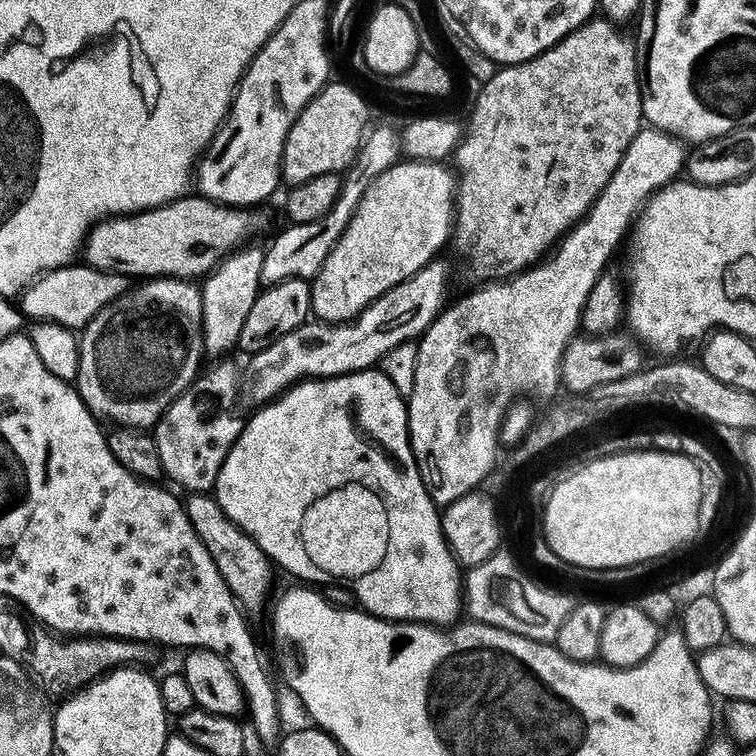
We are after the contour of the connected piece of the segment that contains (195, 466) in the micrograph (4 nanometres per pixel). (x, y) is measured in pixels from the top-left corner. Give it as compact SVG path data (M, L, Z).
M232 358L215 361L212 372L205 371L169 404L154 426L154 439L158 458L162 458L164 476L181 484L192 494L208 494L215 489L226 454L232 443L240 437L241 421L236 421L224 408L236 404L236 391L240 388L240 368Z

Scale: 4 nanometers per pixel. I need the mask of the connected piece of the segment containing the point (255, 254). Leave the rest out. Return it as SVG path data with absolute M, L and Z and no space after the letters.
M241 246L229 252L202 280L202 330L204 331L204 351L209 357L220 358L240 343L242 325L246 323L246 314L254 306L257 294L262 290L262 258L264 248Z

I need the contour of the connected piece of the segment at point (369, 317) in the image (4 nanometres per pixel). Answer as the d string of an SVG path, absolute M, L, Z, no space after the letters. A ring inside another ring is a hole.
M437 258L429 262L422 270L418 270L410 278L398 282L386 294L382 294L370 306L366 306L353 320L327 320L309 319L307 324L298 326L298 330L290 330L274 346L266 346L266 350L255 353L251 357L252 368L256 371L256 396L260 402L267 402L280 395L286 388L301 380L325 380L331 376L345 376L351 372L367 372L375 369L384 359L384 355L394 350L399 344L407 344L423 336L444 311L448 296L448 268L443 264L443 259Z

